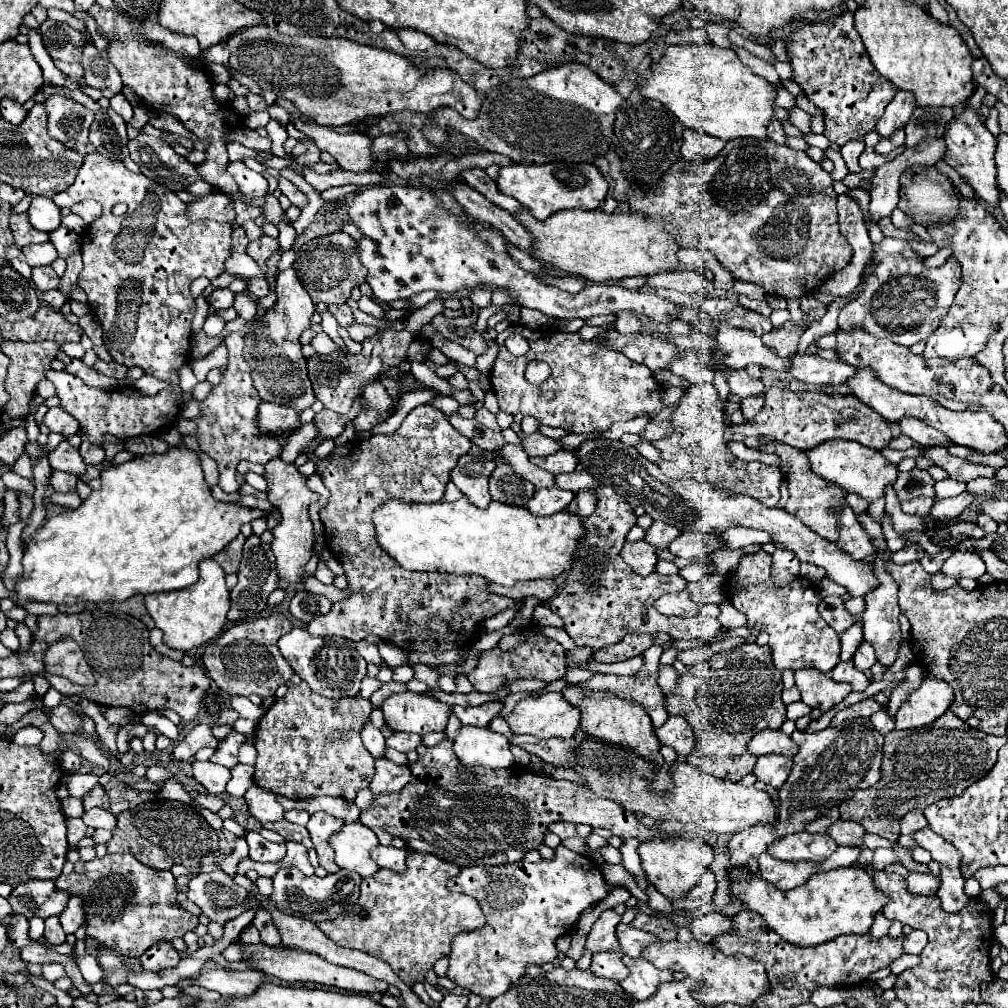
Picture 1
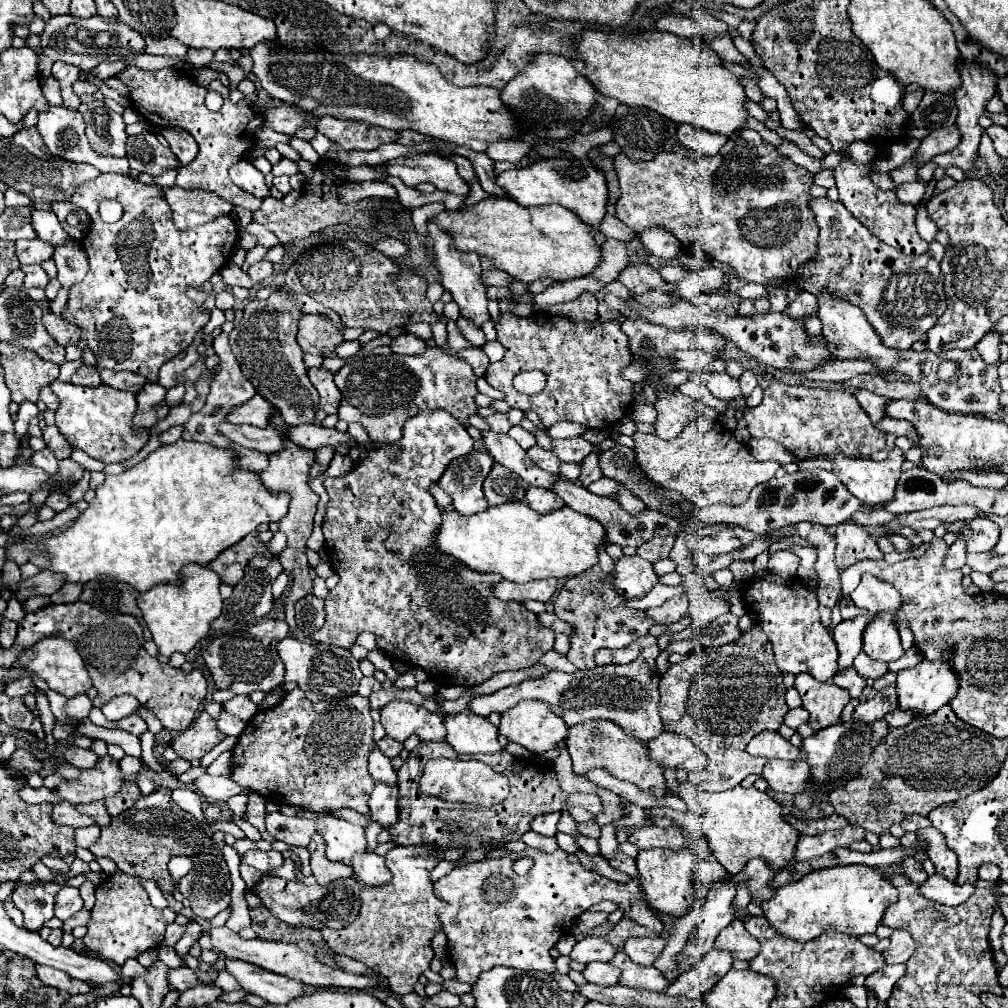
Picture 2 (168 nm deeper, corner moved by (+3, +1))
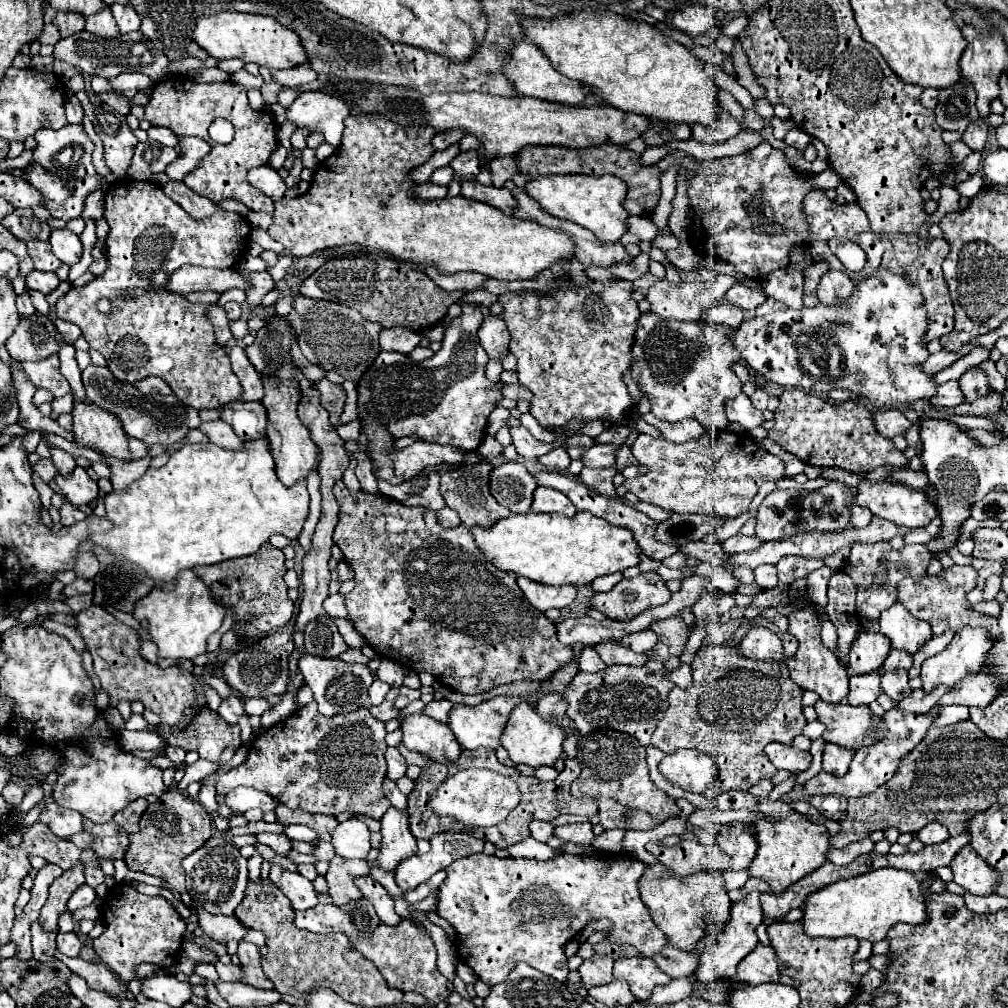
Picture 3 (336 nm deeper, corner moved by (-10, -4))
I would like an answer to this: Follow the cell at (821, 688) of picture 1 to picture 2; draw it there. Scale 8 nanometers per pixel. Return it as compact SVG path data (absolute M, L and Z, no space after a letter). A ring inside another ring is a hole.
M798 674L794 688L802 698L802 706L810 712L808 724L812 730L822 730L836 724L842 708L850 700L844 688L832 682L816 682L810 674Z

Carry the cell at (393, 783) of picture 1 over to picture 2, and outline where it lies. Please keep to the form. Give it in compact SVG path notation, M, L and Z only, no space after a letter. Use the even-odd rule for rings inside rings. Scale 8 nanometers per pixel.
M376 782L368 806L370 816L388 828L398 820L398 786L384 786L382 782Z

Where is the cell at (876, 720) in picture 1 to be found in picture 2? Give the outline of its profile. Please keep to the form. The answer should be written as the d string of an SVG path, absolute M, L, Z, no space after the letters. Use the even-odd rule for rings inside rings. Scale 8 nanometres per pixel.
M896 709L894 712L886 714L883 719L891 728L898 728L906 726L906 724L912 722L915 717L916 714L914 714L914 712L902 712Z

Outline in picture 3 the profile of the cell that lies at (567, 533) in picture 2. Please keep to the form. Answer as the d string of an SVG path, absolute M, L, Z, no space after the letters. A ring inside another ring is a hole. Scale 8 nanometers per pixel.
M523 513L501 519L491 529L473 527L479 549L503 571L515 571L543 585L589 585L595 577L625 571L639 563L641 549L627 527L617 527L591 513L575 517Z

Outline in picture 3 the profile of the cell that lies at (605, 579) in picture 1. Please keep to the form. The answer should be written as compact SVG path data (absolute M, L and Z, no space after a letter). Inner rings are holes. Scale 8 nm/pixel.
M581 649L579 653L579 669L583 673L597 673L601 669L605 669L607 665L597 657L597 653L593 649Z

